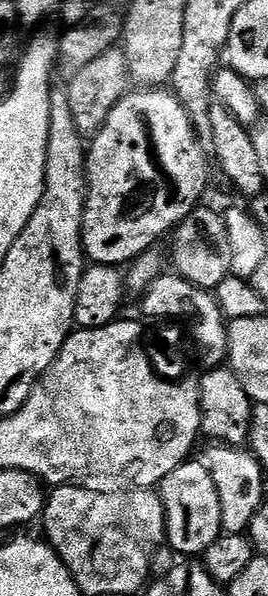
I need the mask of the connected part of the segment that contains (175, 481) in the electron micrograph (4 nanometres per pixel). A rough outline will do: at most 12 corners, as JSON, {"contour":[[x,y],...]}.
{"contour":[[197,461],[157,488],[166,546],[199,557],[223,534],[213,477]]}

